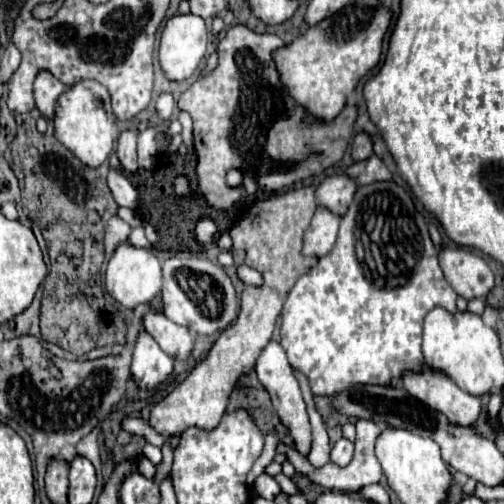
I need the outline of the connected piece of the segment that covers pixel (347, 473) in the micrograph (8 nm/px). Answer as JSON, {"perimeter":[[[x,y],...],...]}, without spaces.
{"perimeter":[[[358,420],[356,422],[356,452],[354,452],[352,462],[346,467],[324,466],[322,468],[314,468],[308,462],[306,456],[300,456],[296,450],[288,448],[286,444],[280,444],[278,450],[288,456],[288,462],[294,464],[294,468],[296,468],[298,474],[308,476],[312,482],[316,482],[316,484],[320,484],[324,488],[330,488],[330,490],[338,490],[338,492],[354,492],[354,490],[360,490],[360,488],[364,488],[368,484],[378,482],[380,476],[382,476],[380,462],[378,462],[378,458],[374,454],[374,442],[376,442],[378,434],[380,434],[380,426],[376,422],[372,422],[372,420]]]}

